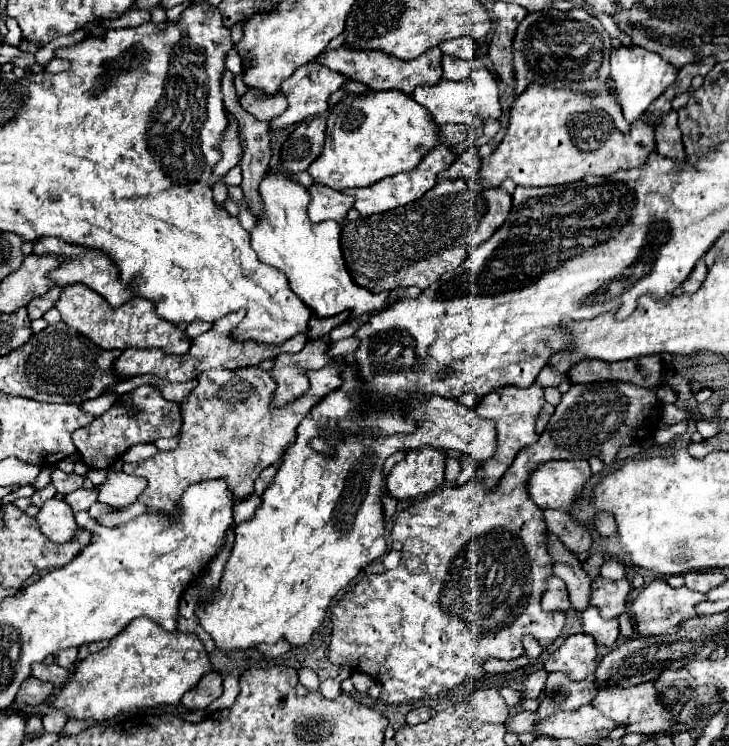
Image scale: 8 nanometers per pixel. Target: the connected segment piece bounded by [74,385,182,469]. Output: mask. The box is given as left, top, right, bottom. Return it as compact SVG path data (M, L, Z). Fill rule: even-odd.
M142 385L132 393L124 393L118 401L90 427L82 427L74 433L74 445L82 457L82 461L90 469L108 469L114 465L116 459L124 455L126 449L138 443L154 443L160 437L174 437L178 435L182 425L182 415L178 403L166 401L158 387Z

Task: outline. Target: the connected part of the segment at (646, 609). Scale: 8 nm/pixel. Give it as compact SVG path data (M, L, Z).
M654 579L648 587L644 587L640 591L636 601L628 609L630 609L630 613L636 619L636 629L638 629L640 635L644 635L644 637L650 637L650 635L668 635L668 633L676 633L680 629L682 621L696 617L698 613L694 611L694 607L698 603L702 603L704 599L706 599L706 595L690 591L688 587L674 589L666 581Z

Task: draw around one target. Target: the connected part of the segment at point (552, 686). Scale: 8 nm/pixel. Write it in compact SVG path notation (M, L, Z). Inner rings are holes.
M550 673L548 681L542 689L542 693L538 695L538 711L536 711L536 719L546 719L548 715L554 715L556 711L576 711L586 703L592 703L596 693L596 685L594 685L594 675L590 675L586 681L582 683L574 683L570 679L566 679L564 673Z

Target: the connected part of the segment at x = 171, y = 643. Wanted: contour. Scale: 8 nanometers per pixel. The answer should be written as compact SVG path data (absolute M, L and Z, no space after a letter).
M138 617L110 639L106 649L76 663L70 681L54 697L52 707L66 711L68 719L112 721L118 715L136 715L150 707L178 705L182 695L194 689L208 671L208 653L198 637L180 631L166 633L146 617Z

